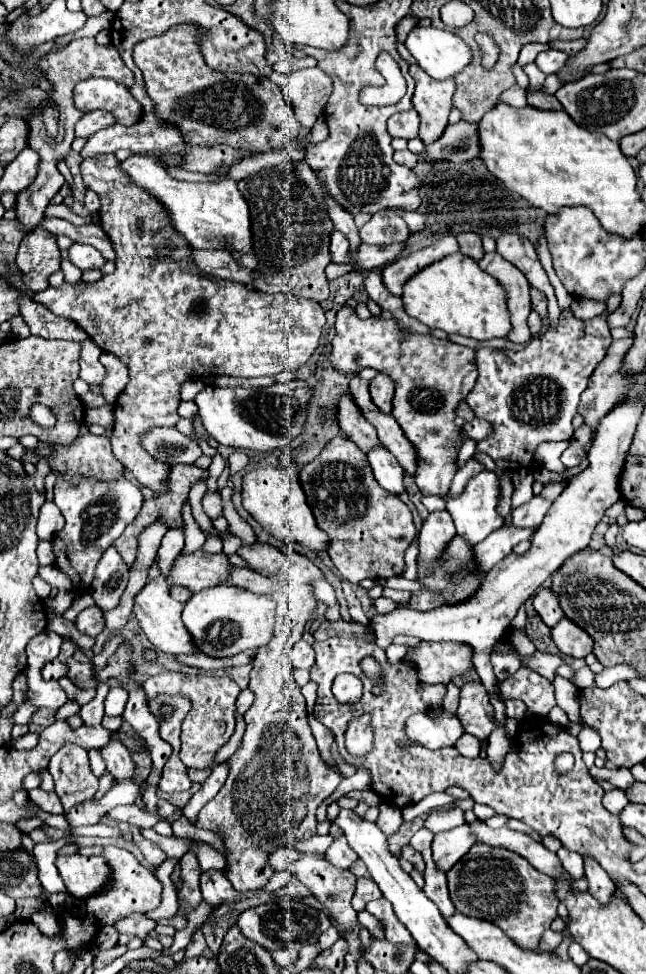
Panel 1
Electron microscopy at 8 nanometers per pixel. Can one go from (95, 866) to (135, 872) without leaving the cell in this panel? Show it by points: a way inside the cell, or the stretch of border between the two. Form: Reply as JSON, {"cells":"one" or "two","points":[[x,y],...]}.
{"cells":"two","points":[[77,854],[81,854],[84,856],[102,856],[102,858],[106,859],[106,862],[109,862],[112,877]]}

